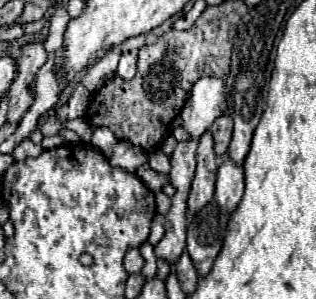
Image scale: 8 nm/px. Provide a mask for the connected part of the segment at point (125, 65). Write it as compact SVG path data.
M122 53L116 75L122 77L122 79L132 79L134 73L136 73L136 59L130 53Z

